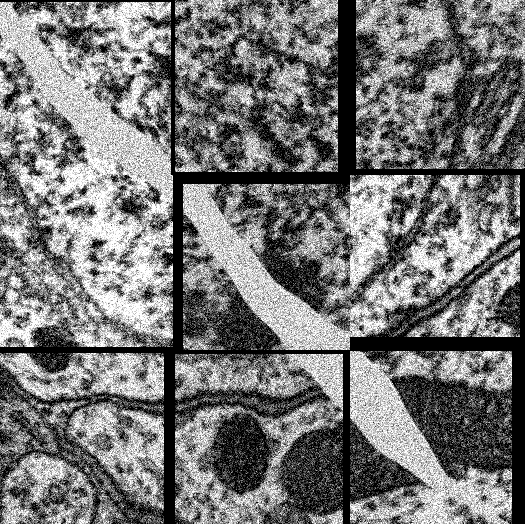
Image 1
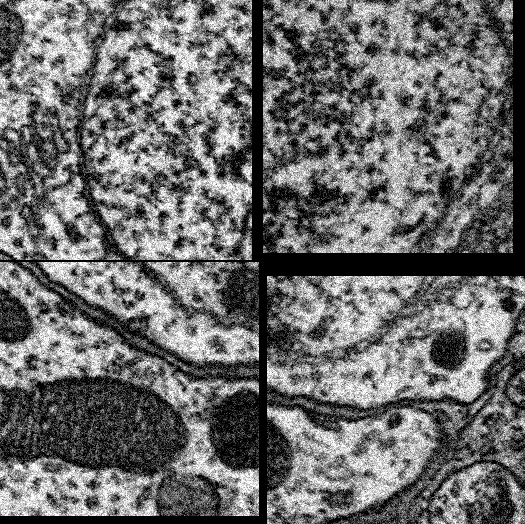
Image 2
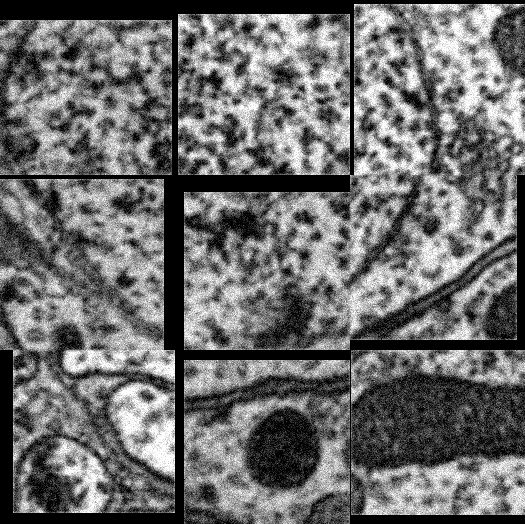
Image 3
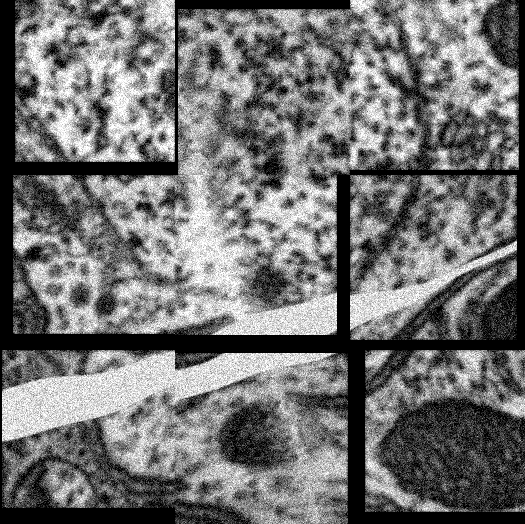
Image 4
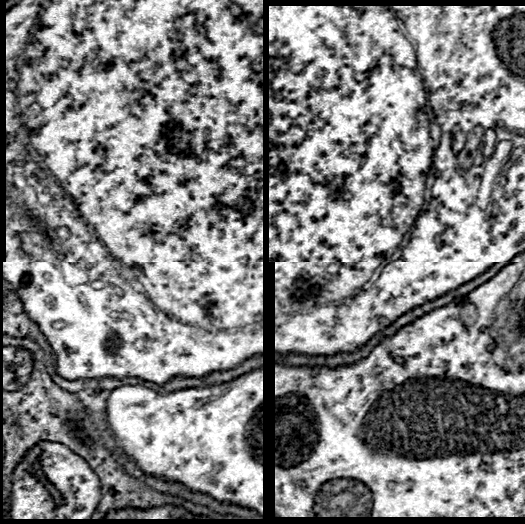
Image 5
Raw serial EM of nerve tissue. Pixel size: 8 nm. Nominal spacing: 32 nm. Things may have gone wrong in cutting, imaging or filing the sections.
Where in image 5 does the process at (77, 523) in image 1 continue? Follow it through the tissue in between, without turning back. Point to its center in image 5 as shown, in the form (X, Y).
(54, 491)

